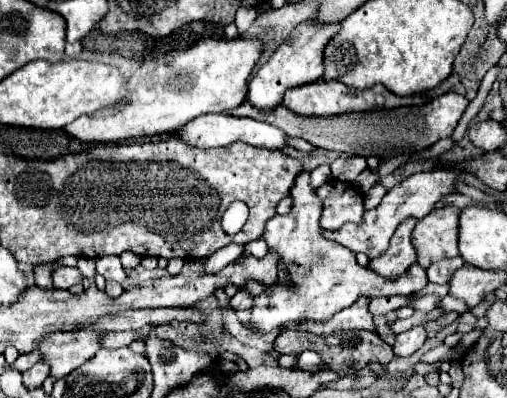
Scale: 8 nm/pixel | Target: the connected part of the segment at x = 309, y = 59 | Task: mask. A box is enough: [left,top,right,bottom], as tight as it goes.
[248,17,342,109]

